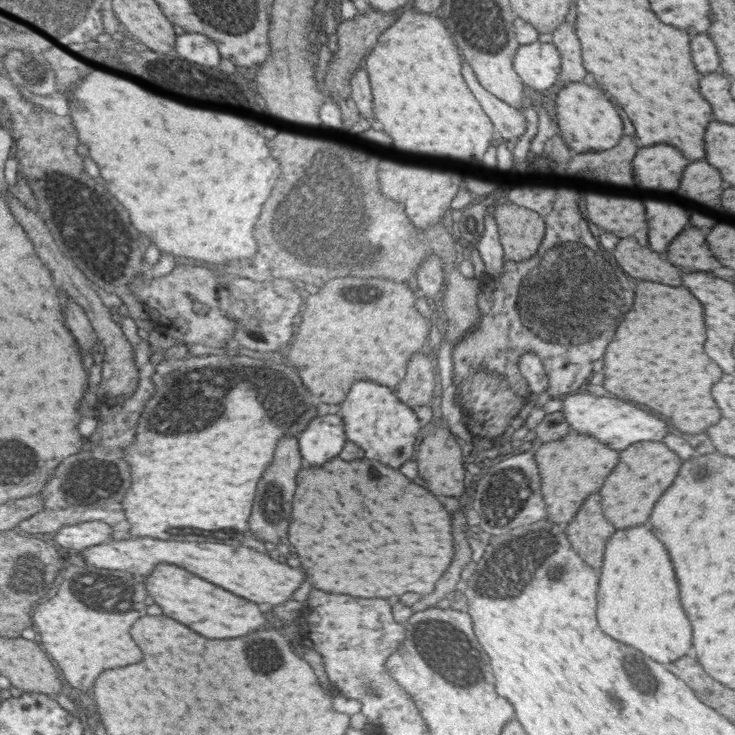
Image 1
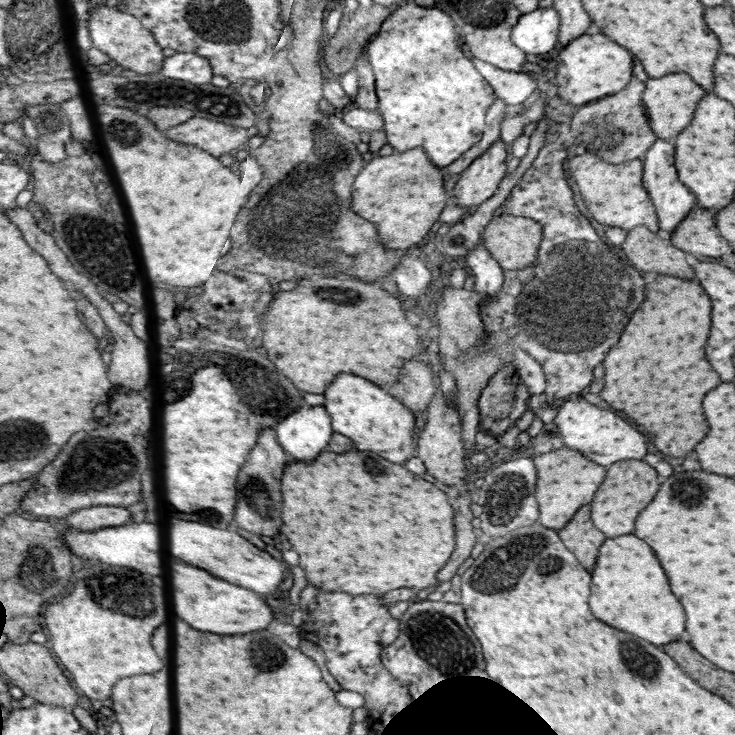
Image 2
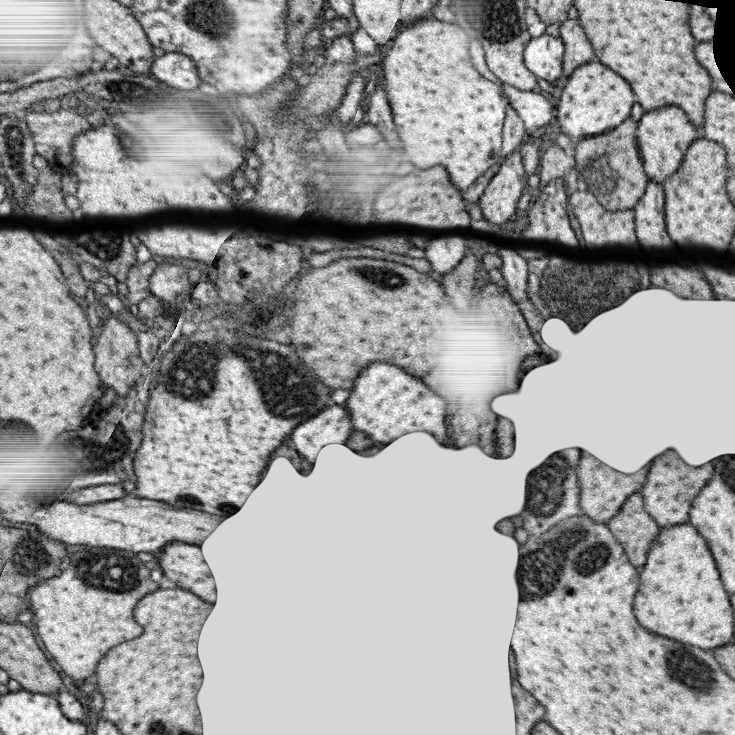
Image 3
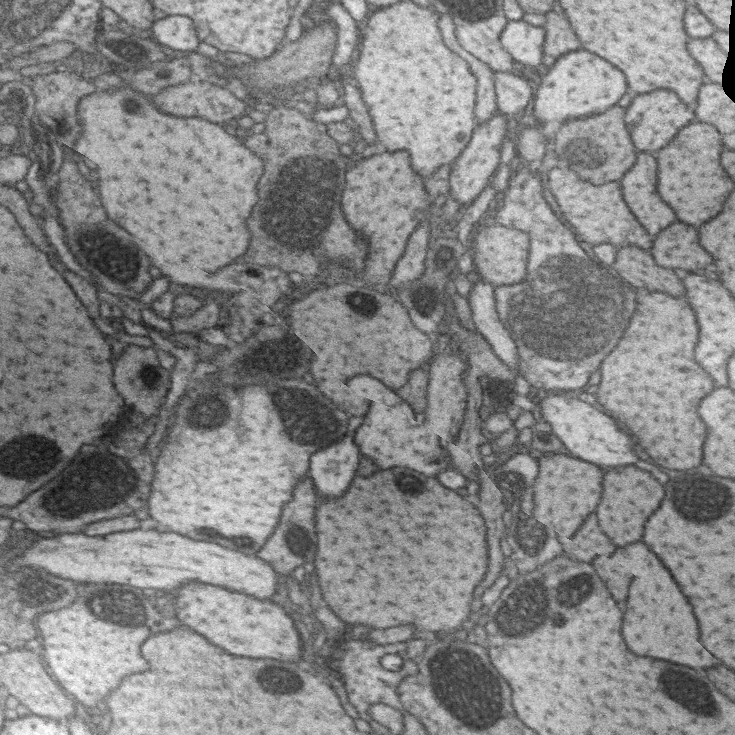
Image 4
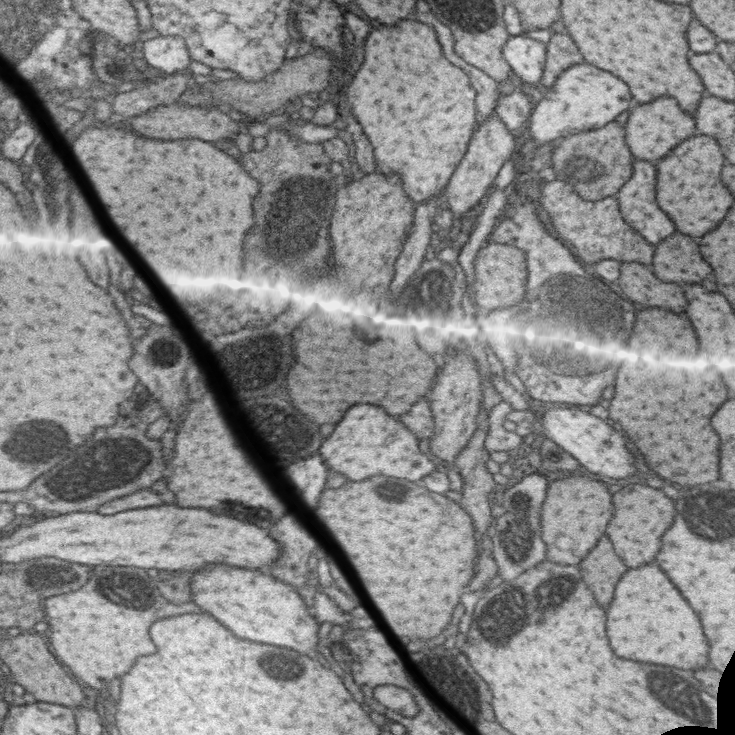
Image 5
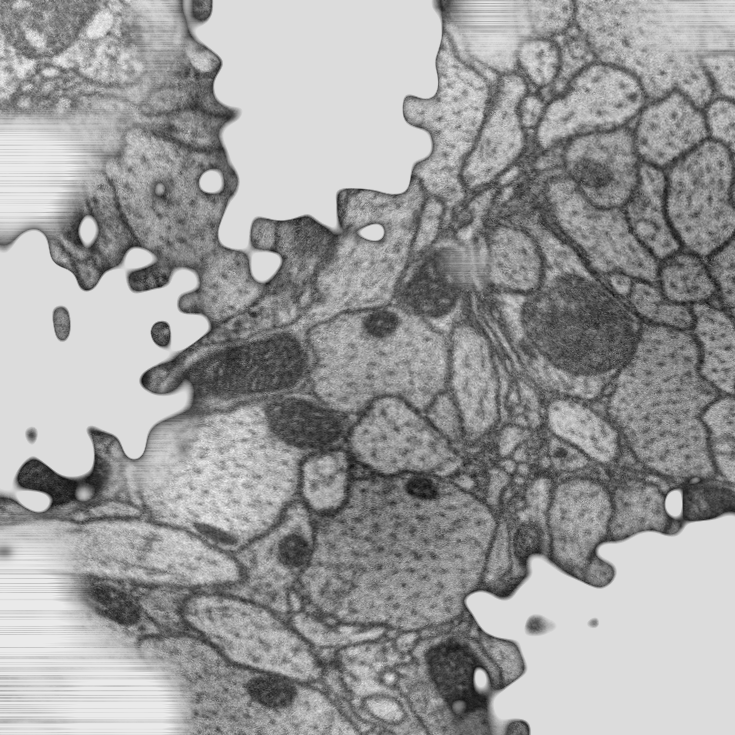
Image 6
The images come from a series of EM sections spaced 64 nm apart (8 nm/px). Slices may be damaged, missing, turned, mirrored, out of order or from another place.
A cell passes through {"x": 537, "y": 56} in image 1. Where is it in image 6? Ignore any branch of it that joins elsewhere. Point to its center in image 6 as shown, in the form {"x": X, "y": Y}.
{"x": 538, "y": 58}

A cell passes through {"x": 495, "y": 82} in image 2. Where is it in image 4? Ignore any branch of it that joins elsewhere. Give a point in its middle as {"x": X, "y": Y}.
{"x": 511, "y": 93}

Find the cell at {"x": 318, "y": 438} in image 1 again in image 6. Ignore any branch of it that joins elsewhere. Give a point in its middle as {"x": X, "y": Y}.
{"x": 323, "y": 477}

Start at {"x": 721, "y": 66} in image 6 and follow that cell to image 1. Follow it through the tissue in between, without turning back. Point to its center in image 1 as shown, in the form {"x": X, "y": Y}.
{"x": 715, "y": 88}

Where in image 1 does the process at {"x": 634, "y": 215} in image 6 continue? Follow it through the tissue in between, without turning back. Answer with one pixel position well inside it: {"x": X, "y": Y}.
{"x": 665, "y": 219}

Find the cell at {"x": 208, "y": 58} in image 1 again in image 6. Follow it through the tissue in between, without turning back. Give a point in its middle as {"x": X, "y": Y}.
{"x": 202, "y": 56}

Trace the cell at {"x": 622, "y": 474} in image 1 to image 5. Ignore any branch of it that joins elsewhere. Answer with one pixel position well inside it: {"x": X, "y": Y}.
{"x": 641, "y": 515}

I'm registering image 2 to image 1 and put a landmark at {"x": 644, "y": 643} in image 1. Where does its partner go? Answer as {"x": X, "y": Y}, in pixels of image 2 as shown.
{"x": 638, "y": 625}

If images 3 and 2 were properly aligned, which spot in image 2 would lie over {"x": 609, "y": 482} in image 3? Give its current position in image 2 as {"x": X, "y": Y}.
{"x": 561, "y": 502}

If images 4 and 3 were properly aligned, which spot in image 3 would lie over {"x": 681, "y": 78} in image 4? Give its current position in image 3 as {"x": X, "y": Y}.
{"x": 687, "y": 89}

